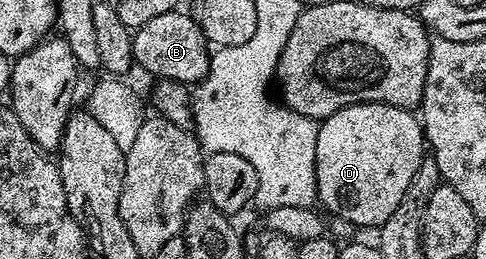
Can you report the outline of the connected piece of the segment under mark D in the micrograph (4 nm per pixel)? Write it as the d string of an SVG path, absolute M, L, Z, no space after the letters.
M357 103L351 107L332 113L321 120L316 137L316 185L318 186L318 203L327 212L338 215L347 225L355 223L358 227L381 227L388 217L400 205L400 197L408 190L420 161L424 158L424 132L417 114L405 107L393 107L383 103Z

